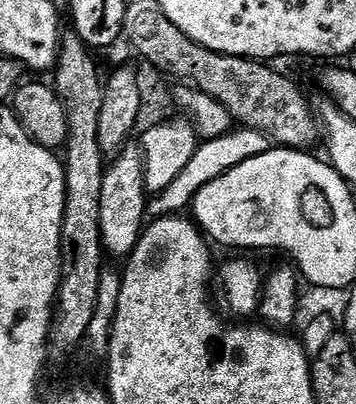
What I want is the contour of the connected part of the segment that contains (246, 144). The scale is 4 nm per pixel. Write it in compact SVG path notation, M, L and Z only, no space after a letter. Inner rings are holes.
M243 127L233 128L232 132L213 141L197 144L190 163L186 163L186 167L182 167L178 179L174 179L174 183L170 183L170 187L166 187L149 200L147 216L155 219L183 214L191 206L198 191L202 191L202 187L206 187L206 183L218 179L218 175L226 175L226 171L238 167L238 163L246 163L246 159L254 159L254 155L262 155L268 148L270 148L270 142L264 134L258 132L257 129Z

